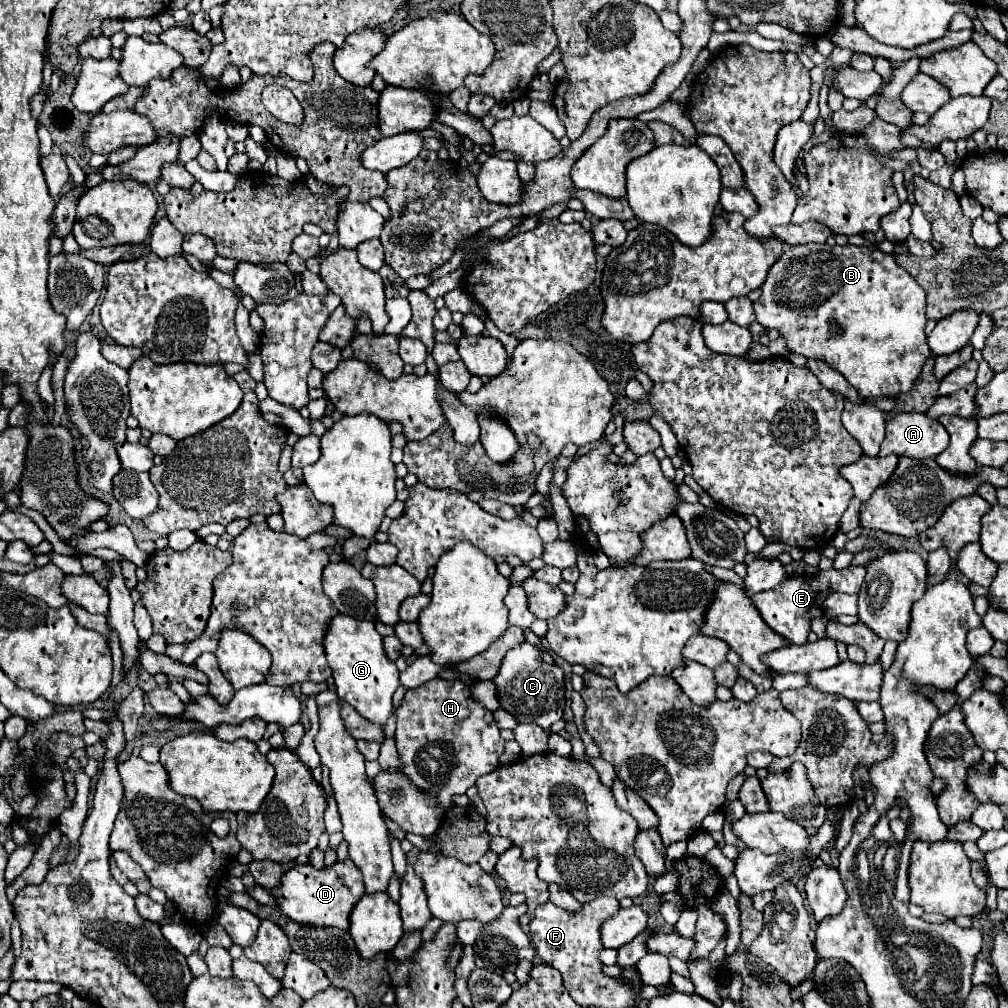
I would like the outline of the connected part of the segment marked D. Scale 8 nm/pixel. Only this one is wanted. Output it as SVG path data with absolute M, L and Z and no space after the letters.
M351 859L337 861L333 867L325 867L323 871L317 871L311 863L305 863L289 869L281 879L281 887L271 889L271 893L277 897L279 909L289 919L301 925L327 925L347 931L351 909L363 895L363 873L351 865Z

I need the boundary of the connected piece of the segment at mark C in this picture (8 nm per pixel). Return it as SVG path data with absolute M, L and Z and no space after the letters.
M521 643L513 647L503 663L499 673L495 675L495 685L499 693L501 707L517 717L519 723L537 723L545 731L561 719L565 707L565 681L563 669L557 665L549 665L541 659L539 649L529 643Z

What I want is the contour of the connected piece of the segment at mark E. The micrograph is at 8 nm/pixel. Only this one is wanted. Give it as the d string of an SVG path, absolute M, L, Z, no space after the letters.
M849 565L843 569L829 569L819 571L819 575L791 575L781 585L771 591L755 593L753 605L759 609L763 621L777 631L779 635L787 637L795 645L807 643L807 635L811 633L811 619L823 617L823 601L831 593L857 593L865 579L865 567Z

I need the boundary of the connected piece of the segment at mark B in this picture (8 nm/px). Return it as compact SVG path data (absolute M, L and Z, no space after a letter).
M807 243L807 245L787 247L785 253L781 255L781 259L769 269L767 281L763 283L761 291L763 291L763 295L753 303L757 321L763 327L767 327L767 329L777 329L787 339L787 349L789 351L801 353L805 357L815 357L815 359L827 361L831 367L835 367L839 373L845 375L845 379L859 391L859 395L863 399L895 397L899 393L907 393L915 385L915 381L919 379L925 361L933 355L929 345L927 345L927 337L925 337L925 325L927 325L927 317L925 317L925 291L915 283L915 279L911 275L907 275L895 263L895 257L889 255L889 253L881 253L881 251L869 249L869 247L855 247L855 245L845 245L845 247L835 245L835 247L829 247L827 243Z

